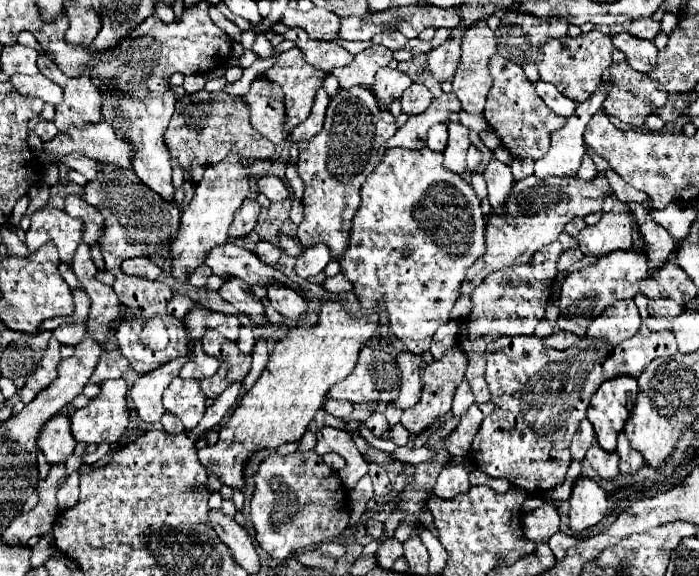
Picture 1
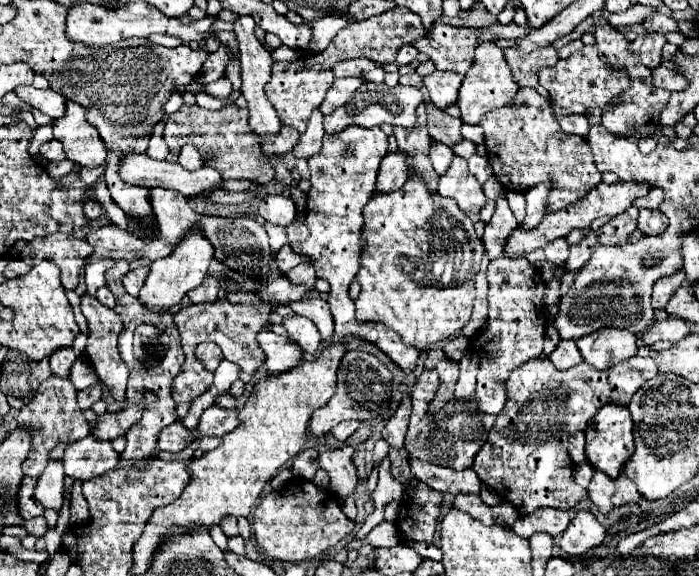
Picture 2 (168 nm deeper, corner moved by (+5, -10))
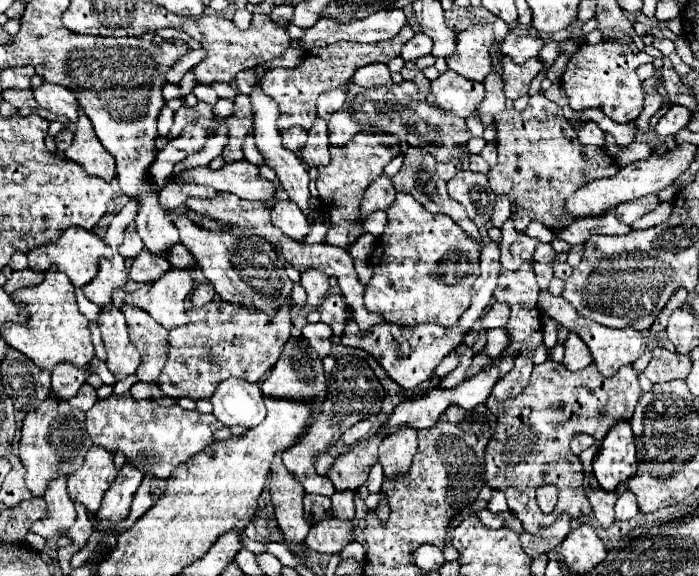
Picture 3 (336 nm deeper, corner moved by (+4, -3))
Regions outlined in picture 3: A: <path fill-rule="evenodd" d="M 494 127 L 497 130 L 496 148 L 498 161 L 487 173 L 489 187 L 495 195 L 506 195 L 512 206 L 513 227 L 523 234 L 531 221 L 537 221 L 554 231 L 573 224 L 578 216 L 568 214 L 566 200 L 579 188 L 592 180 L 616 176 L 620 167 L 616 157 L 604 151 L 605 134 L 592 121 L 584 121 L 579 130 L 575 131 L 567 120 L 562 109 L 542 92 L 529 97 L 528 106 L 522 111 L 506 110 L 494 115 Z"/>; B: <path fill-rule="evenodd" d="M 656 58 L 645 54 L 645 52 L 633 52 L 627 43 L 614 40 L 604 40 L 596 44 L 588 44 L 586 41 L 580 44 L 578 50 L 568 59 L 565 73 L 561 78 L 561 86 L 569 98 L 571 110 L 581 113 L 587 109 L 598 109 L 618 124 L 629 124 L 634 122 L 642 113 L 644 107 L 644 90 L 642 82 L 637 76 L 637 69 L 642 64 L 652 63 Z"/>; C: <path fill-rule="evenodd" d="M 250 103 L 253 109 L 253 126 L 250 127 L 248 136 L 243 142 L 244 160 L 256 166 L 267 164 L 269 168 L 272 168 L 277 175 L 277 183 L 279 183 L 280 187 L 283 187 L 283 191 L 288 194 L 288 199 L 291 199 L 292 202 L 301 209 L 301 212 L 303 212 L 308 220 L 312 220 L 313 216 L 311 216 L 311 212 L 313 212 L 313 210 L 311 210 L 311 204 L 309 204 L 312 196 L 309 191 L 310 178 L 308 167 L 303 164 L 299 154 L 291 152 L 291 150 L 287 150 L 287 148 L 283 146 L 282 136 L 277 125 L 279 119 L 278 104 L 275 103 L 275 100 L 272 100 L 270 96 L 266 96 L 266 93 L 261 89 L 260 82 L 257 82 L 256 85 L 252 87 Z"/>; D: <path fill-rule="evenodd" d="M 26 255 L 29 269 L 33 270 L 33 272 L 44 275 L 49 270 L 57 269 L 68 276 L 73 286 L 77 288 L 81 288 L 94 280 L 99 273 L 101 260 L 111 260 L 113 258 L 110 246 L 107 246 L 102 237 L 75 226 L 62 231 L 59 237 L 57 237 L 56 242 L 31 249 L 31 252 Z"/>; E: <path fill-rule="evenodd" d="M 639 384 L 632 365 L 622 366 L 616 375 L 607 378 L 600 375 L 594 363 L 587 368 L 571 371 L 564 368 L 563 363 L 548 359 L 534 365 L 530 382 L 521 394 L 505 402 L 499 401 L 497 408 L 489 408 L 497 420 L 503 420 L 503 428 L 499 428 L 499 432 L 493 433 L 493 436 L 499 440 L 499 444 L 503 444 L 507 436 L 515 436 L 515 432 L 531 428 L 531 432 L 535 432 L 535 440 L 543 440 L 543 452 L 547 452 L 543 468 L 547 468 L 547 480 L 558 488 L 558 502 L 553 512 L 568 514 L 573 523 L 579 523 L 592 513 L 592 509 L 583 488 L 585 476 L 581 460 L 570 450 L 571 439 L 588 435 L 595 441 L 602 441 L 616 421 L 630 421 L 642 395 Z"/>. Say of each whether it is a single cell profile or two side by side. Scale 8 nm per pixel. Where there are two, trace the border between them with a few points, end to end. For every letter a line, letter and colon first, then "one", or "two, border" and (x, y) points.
A: two, border (576, 131), (577, 139), (581, 143), (603, 147)
B: one
C: two, border (253, 126), (254, 144), (265, 163)
D: one
E: one

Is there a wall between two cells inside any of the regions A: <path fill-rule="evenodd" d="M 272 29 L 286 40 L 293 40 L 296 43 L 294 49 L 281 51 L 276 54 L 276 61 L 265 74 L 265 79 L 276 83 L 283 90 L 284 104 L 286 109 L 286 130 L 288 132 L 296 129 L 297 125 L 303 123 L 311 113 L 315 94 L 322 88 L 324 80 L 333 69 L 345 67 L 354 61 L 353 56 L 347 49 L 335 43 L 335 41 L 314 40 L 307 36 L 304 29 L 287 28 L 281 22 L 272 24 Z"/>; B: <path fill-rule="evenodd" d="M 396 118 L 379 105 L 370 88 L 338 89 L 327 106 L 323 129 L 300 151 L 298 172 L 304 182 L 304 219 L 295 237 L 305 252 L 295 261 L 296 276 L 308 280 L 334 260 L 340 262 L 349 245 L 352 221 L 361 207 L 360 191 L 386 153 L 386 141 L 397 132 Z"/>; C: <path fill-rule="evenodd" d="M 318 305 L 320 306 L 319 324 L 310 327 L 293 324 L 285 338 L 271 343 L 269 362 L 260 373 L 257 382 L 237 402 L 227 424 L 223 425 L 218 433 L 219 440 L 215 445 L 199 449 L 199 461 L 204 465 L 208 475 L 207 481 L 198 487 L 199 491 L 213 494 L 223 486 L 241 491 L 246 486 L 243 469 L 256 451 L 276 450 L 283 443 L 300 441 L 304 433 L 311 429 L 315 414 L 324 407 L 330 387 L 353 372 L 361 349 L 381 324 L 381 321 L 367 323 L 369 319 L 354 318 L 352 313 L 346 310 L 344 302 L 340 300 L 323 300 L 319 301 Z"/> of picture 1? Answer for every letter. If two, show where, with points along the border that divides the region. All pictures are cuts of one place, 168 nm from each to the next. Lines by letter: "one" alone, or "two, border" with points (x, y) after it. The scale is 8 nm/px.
A: two, border (296, 47), (302, 52), (303, 57), (308, 62), (328, 73)
B: two, border (305, 248), (321, 243), (330, 251), (332, 259)
C: one

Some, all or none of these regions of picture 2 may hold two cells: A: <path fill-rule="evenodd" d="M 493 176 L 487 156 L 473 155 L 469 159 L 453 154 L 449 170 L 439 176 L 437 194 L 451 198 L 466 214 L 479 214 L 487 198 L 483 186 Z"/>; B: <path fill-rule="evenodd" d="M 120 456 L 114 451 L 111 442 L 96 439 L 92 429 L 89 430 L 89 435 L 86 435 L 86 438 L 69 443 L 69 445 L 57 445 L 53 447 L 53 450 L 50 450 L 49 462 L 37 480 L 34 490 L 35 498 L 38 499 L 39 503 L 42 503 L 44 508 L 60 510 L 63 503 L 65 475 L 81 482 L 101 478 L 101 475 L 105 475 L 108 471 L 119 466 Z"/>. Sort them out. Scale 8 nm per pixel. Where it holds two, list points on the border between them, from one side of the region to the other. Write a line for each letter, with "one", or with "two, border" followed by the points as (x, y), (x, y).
A: two, border (467, 160), (468, 169), (483, 185)
B: two, border (65, 445), (61, 458), (65, 474)

